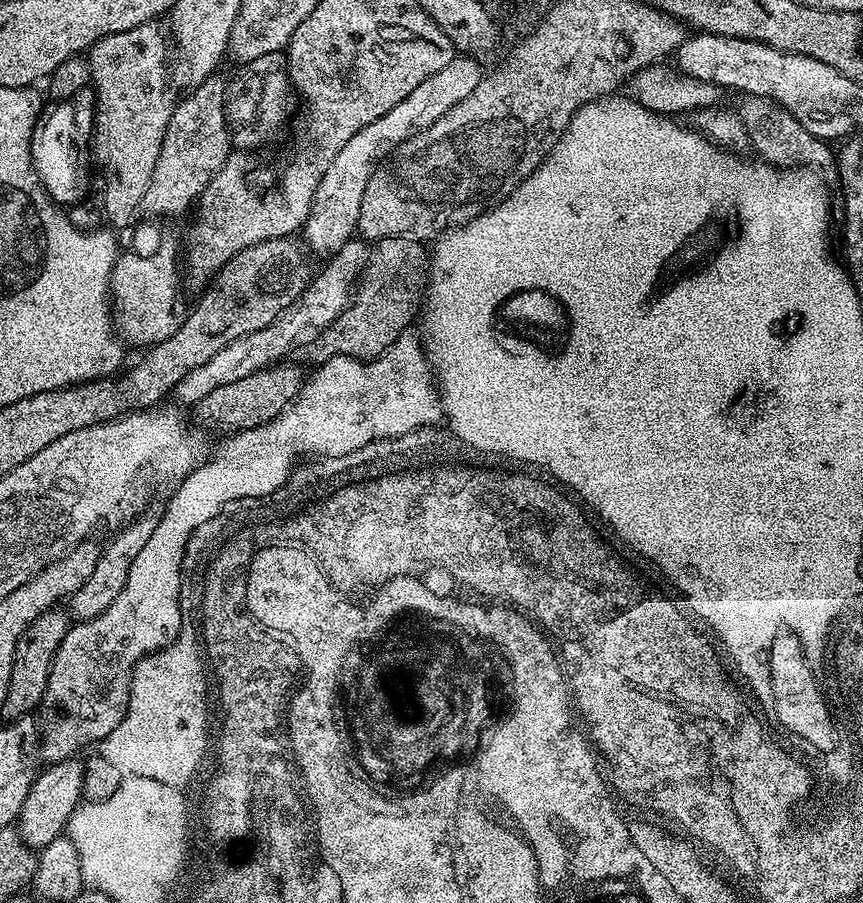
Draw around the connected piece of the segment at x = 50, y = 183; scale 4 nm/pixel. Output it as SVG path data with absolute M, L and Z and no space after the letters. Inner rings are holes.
M85 90L80 95L61 100L52 107L56 108L50 109L49 112L47 109L36 117L36 125L32 131L32 161L49 198L61 206L73 206L83 202L93 187L93 125L90 123L89 113L94 108L94 96L91 91ZM84 112L88 112L88 116Z

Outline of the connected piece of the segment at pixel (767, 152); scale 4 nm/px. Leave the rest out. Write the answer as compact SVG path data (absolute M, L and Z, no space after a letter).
M744 96L738 115L744 121L747 143L765 163L781 170L811 170L823 178L824 183L836 186L840 183L838 156L833 145L827 140L819 140L802 122L798 122L781 104L761 96Z

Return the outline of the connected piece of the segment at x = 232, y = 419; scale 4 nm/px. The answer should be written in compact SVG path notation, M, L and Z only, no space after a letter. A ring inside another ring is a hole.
M282 362L271 368L263 368L254 374L249 374L247 378L241 378L239 382L230 382L227 386L218 386L218 390L210 390L206 398L200 401L198 411L200 411L200 420L204 424L209 424L212 428L225 428L225 433L241 432L247 428L257 428L274 418L278 418L296 401L300 395L306 381L306 372L292 362Z

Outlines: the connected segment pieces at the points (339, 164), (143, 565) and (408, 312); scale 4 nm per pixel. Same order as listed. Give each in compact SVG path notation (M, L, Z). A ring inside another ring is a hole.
M456 55L450 63L442 66L442 70L438 70L438 74L432 74L409 96L402 98L402 102L398 102L394 110L382 114L382 118L358 130L358 134L354 134L354 138L350 138L350 142L346 142L346 146L342 146L342 150L334 154L320 179L318 190L314 194L312 212L302 229L302 236L308 239L307 247L313 253L316 251L318 255L324 256L323 258L331 258L335 252L342 250L342 246L346 246L348 240L357 235L362 196L366 194L366 186L372 177L374 165L385 154L391 153L403 140L409 140L414 133L434 126L434 122L438 122L438 118L442 118L442 114L450 110L450 106L474 94L478 82L486 75L485 69L480 69L475 63L477 61L471 55Z
M263 460L262 462L242 462L226 464L223 462L205 462L199 468L187 473L184 480L176 488L172 501L163 505L158 526L154 526L154 534L150 534L146 546L142 546L138 558L134 558L134 566L130 566L130 575L126 578L126 586L122 586L122 594L98 614L98 618L76 622L69 627L66 638L58 646L58 654L54 654L50 666L50 678L44 691L42 712L45 712L45 724L42 724L42 756L48 764L57 764L59 760L75 757L76 752L83 750L87 744L99 745L110 730L122 722L128 712L128 695L132 685L132 672L143 656L159 652L175 640L180 632L180 581L184 568L184 551L188 549L190 538L202 522L210 522L210 518L234 500L262 500L273 496L279 488L285 487L290 479L290 467L287 460Z
M391 236L385 240L375 241L374 247L368 254L368 267L359 277L354 288L354 295L347 310L330 325L322 335L314 338L309 344L304 345L302 355L312 363L319 366L335 356L353 356L355 360L378 359L394 342L413 327L412 319L417 319L422 308L421 293L416 293L416 288L423 289L426 284L426 269L430 264L430 256L425 245L411 236Z

